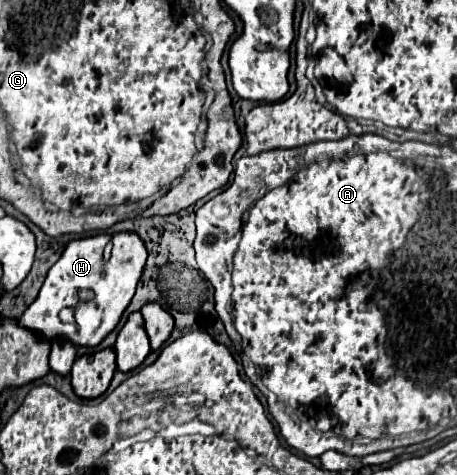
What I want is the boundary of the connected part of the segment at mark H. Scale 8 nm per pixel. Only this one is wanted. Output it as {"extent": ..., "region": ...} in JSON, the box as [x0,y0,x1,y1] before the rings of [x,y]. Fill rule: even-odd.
{"extent":[18,233,146,347],"region":[[[116,233],[116,235],[94,235],[84,239],[74,239],[66,245],[62,257],[52,265],[48,277],[36,297],[36,301],[24,311],[18,319],[24,329],[30,329],[40,339],[64,339],[74,347],[96,347],[102,339],[118,325],[124,309],[130,305],[134,297],[134,289],[142,275],[146,263],[146,249],[142,239],[136,233]],[[112,243],[112,257],[108,263],[102,259],[104,247]],[[90,289],[94,297],[90,301],[82,301],[80,293]],[[64,307],[76,309],[74,323],[62,323],[58,319],[58,311]]]}

